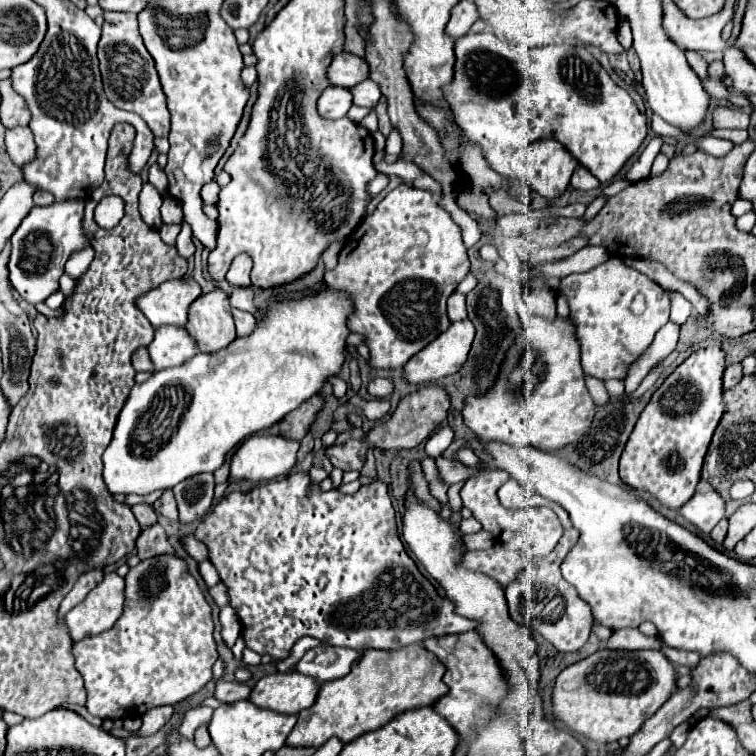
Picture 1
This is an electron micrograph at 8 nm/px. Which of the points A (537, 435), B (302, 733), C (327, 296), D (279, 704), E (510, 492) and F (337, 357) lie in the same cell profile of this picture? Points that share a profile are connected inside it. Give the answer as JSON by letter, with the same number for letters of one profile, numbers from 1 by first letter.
{"A":1,"B":2,"C":3,"D":4,"E":5,"F":3}

